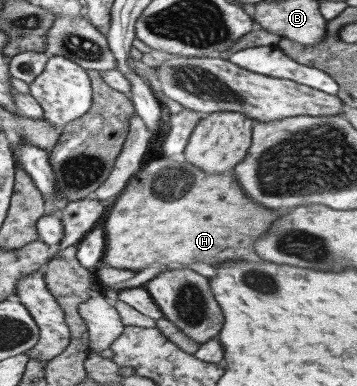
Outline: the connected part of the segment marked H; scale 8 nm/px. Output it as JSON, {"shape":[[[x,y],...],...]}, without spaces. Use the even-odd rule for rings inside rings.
{"shape":[[[162,158],[146,163],[128,181],[115,204],[108,209],[104,231],[93,228],[77,245],[76,258],[83,267],[96,274],[100,266],[141,271],[154,262],[168,266],[187,266],[194,262],[222,263],[244,258],[244,252],[267,234],[284,210],[267,209],[253,201],[232,173],[208,174],[186,160]]]}

